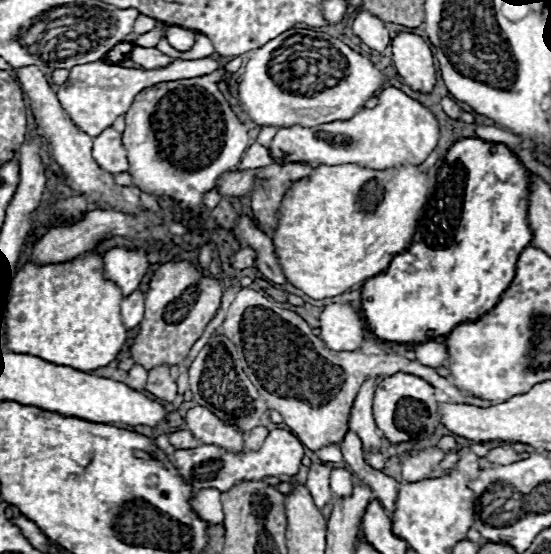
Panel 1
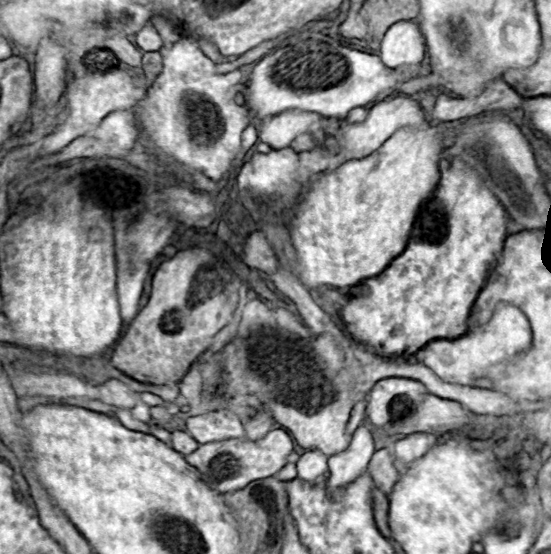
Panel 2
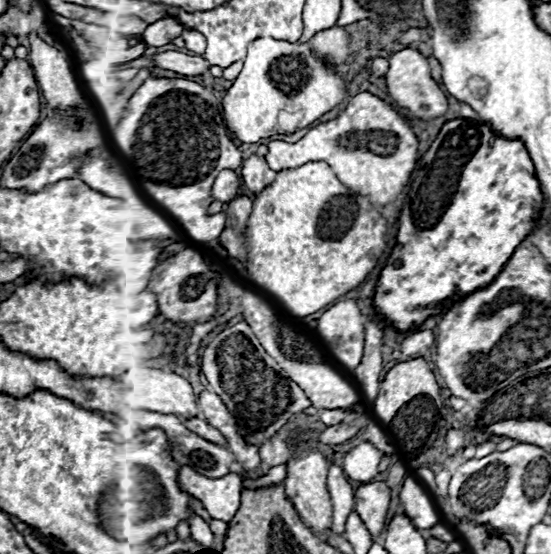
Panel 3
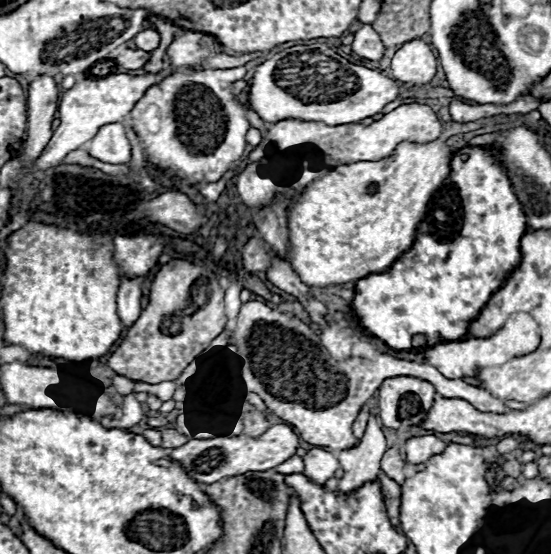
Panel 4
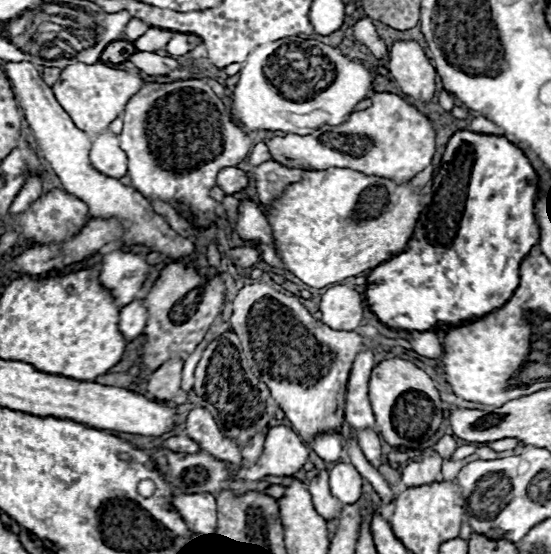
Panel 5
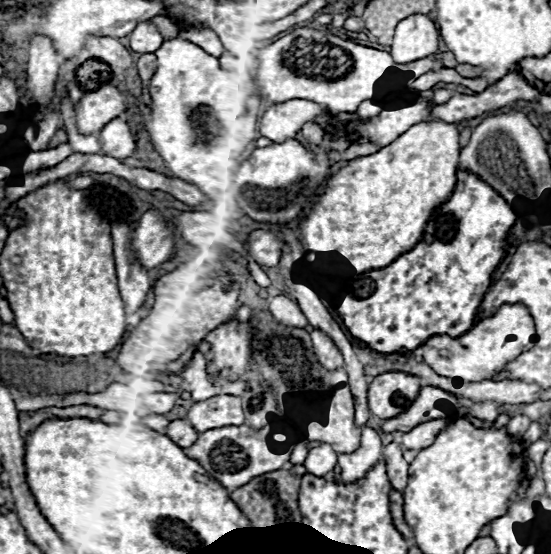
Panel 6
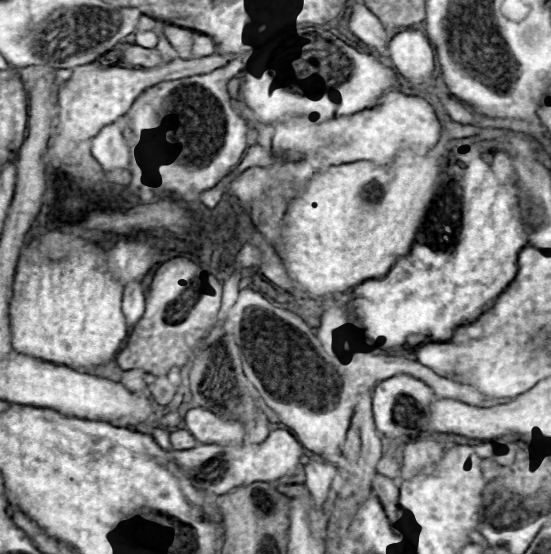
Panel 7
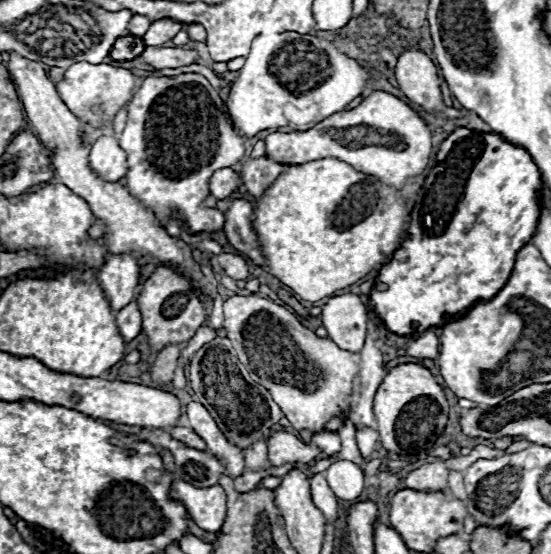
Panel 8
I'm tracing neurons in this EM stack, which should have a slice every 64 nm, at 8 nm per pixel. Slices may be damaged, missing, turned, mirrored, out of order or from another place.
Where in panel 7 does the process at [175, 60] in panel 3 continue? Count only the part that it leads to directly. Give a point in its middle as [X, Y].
[136, 55]

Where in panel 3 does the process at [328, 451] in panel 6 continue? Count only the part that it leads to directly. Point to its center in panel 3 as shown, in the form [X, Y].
[340, 488]

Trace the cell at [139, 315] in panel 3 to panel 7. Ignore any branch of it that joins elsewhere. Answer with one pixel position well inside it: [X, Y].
[133, 305]

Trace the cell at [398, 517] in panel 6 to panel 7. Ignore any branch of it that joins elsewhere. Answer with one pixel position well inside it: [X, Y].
[387, 490]

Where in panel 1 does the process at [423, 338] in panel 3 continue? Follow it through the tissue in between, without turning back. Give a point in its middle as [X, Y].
[432, 354]

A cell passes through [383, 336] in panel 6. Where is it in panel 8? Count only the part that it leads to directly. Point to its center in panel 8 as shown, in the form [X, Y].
[482, 203]

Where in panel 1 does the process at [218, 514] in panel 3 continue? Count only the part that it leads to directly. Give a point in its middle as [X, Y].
[207, 504]

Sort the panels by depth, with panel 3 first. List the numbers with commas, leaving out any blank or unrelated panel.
3, 8, 5, 1, 7, 4, 2, 6

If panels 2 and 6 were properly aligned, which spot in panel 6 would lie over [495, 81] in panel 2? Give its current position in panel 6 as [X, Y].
[513, 77]

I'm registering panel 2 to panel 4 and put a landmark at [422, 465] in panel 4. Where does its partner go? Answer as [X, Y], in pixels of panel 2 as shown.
[413, 469]

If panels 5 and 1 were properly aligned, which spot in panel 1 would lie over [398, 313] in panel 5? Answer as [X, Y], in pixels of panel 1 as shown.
[399, 323]

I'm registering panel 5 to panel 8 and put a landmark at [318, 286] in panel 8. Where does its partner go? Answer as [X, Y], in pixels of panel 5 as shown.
[320, 276]

